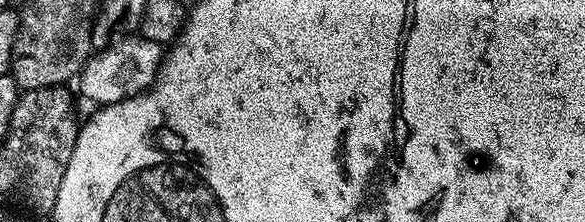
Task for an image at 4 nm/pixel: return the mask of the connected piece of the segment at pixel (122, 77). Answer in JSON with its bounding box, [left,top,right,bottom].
[78,36,164,107]

